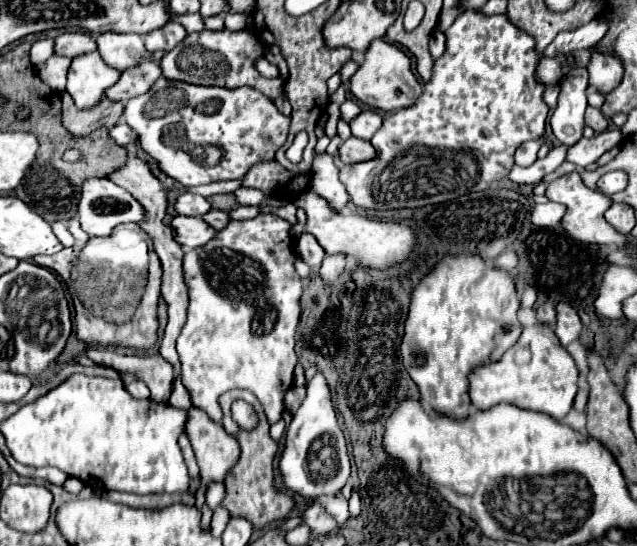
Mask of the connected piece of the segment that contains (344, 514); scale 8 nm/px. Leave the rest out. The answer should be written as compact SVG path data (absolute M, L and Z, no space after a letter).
M339 495L339 497L317 497L309 503L305 503L305 507L313 507L313 505L321 505L323 511L327 515L331 515L339 527L345 525L345 521L349 519L349 511L347 511L347 501Z

